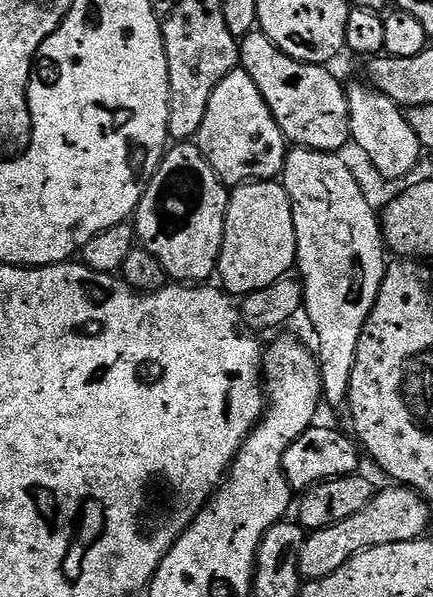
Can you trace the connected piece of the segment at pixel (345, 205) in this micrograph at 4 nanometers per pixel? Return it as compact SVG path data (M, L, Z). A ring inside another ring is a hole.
M300 148L290 149L285 156L283 185L287 192L287 196L291 200L293 219L295 220L295 240L297 241L297 264L295 270L299 275L299 281L303 291L303 314L304 317L309 317L309 326L313 329L314 336L317 337L315 357L317 359L317 367L321 373L321 393L323 395L323 402L324 405L329 405L333 410L344 411L349 405L351 368L355 366L355 352L359 346L359 336L363 336L363 328L367 324L367 316L371 316L371 308L375 308L375 300L381 291L383 276L387 269L387 261L385 262L387 247L383 237L383 222L379 217L378 211L377 214L373 211L373 206L369 203L368 196L361 191L361 186L357 183L357 178L353 175L352 168L349 167L341 157L342 155L340 153L328 154L327 152L319 152L318 150L303 150Z

